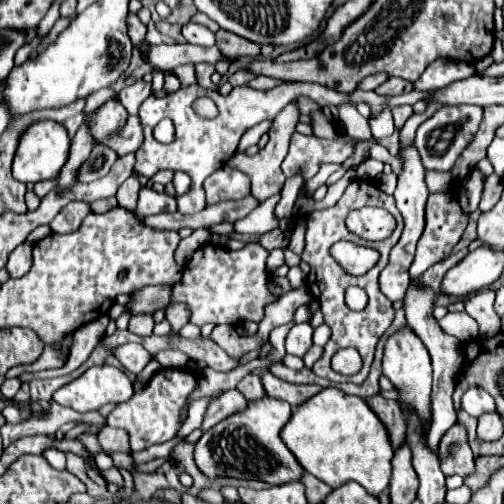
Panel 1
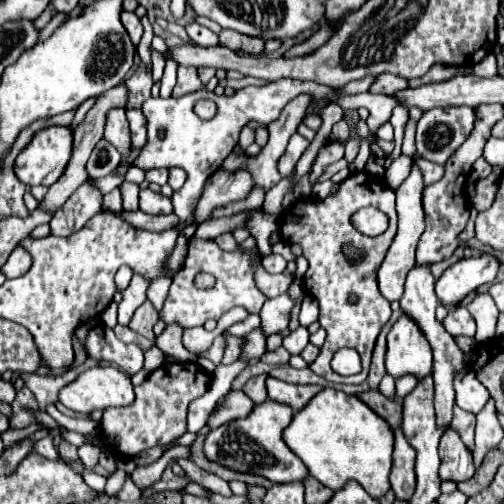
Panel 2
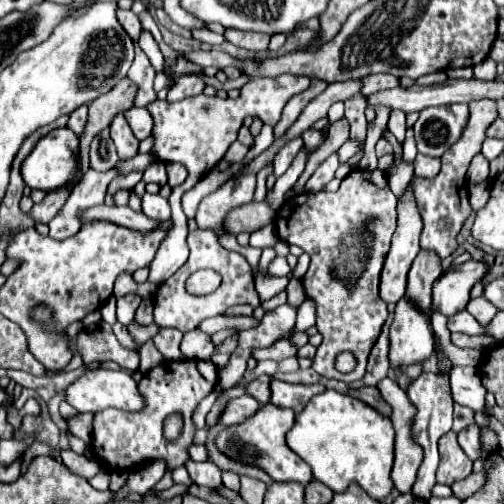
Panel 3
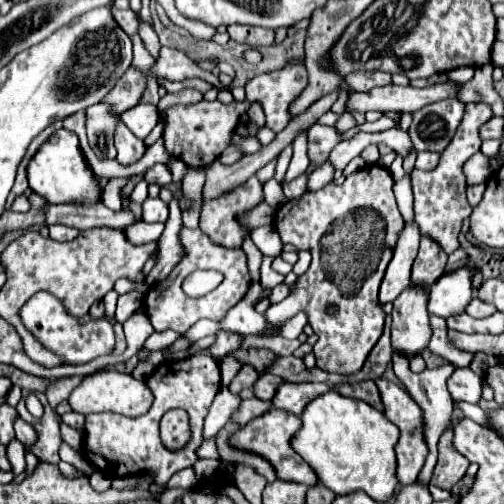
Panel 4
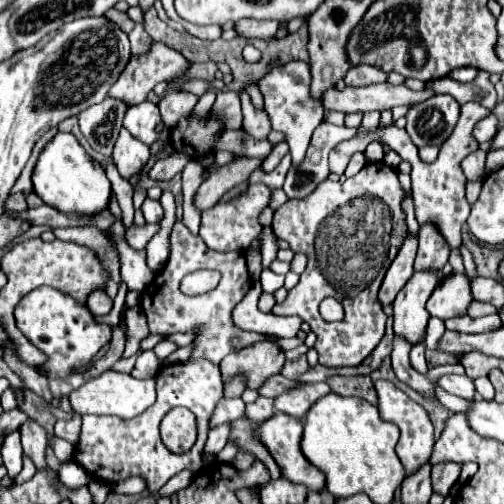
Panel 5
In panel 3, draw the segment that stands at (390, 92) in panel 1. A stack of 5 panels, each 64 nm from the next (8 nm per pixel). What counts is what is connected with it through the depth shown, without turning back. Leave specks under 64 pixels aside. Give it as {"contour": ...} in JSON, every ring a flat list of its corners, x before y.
{"contour":[[370,74,370,76,362,78,362,82,364,82,364,86,362,86,364,96,370,96,374,92,400,86,400,80,396,76,392,76,392,74]]}

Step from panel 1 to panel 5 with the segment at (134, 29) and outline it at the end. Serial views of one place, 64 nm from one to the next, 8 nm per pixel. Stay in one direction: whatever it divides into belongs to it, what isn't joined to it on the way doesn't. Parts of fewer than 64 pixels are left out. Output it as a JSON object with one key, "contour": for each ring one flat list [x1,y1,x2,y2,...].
{"contour":[[110,8,110,10,106,12,106,18,112,20,114,24,118,24,118,26,122,28,122,32,126,32,126,34,134,28,134,22,130,20,130,16,128,16,126,12,118,12,116,8]]}

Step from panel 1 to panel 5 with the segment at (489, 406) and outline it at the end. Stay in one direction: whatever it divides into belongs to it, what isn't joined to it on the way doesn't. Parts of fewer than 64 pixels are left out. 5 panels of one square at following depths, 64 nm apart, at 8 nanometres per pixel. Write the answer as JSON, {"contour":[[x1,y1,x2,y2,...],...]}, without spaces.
{"contour":[[458,374,442,376,440,386,448,394,454,394,454,396,460,396,460,398,466,398,466,400,474,400,474,394,476,394,474,380,470,376,466,376,466,374,462,374,462,376,458,376]]}

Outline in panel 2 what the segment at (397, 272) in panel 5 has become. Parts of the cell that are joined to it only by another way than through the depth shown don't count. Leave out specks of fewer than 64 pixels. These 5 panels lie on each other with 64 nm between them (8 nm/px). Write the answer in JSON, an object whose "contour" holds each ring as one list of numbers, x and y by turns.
{"contour":[[414,156,412,160,412,170,408,174,408,178,394,190,396,194,396,210,398,210,398,234,378,270,378,286,380,286,380,292,386,300,394,302,394,300,400,300,402,292,404,292,404,280,406,280,406,274,412,270,414,266,414,252,416,252,416,244,424,232,424,210,422,210,422,192,424,192,424,180,422,180,422,172,416,164,416,158]]}

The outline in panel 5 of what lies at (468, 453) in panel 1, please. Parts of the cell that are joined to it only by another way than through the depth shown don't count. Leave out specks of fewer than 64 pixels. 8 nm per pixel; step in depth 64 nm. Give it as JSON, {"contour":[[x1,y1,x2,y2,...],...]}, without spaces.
{"contour":[[440,462,432,466,432,490,438,494,448,494,462,470,460,462]]}

